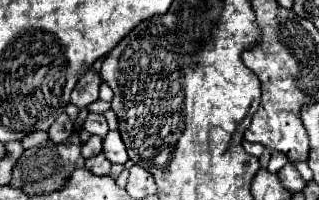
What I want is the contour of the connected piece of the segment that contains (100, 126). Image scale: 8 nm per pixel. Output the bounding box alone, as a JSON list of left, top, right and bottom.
[83,113,109,137]

